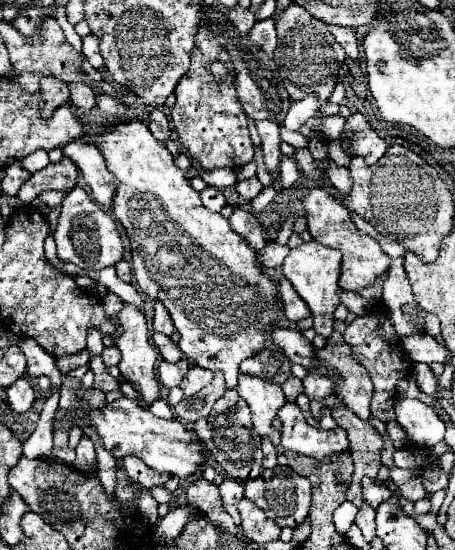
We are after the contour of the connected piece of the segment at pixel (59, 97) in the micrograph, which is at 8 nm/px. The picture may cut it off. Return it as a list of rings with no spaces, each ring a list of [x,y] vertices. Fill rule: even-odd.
[[[52,76],[42,78],[38,94],[40,94],[40,112],[44,118],[50,118],[58,106],[62,106],[70,100],[68,84],[64,84],[62,80],[52,78]]]

